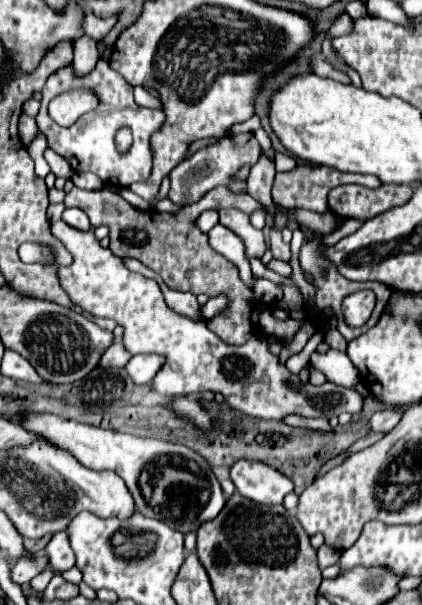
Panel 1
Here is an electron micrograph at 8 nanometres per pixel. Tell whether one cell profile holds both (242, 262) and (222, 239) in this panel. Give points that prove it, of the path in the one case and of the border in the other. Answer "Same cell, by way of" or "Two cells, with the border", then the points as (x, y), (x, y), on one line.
Same cell, by way of (229, 250)

